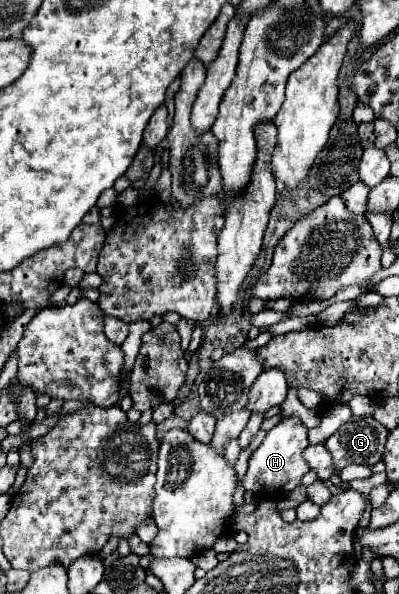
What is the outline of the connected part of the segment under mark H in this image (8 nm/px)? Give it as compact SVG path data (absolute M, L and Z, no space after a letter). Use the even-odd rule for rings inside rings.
M284 417L274 429L268 431L262 445L252 453L248 461L248 471L242 479L242 487L254 495L274 495L284 497L294 487L302 483L302 477L310 471L304 461L304 449L308 447L308 429L298 417Z

